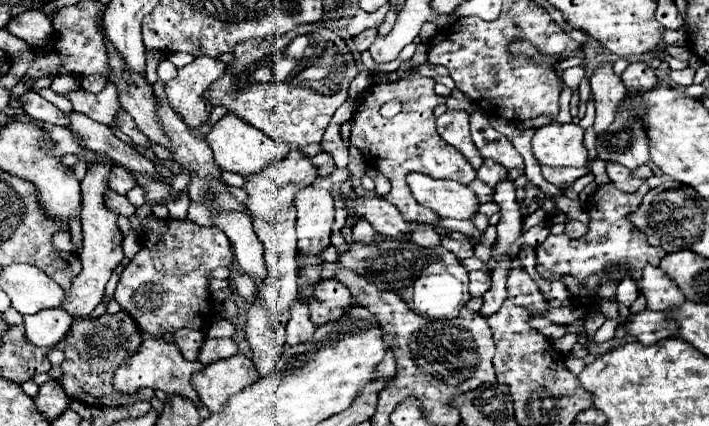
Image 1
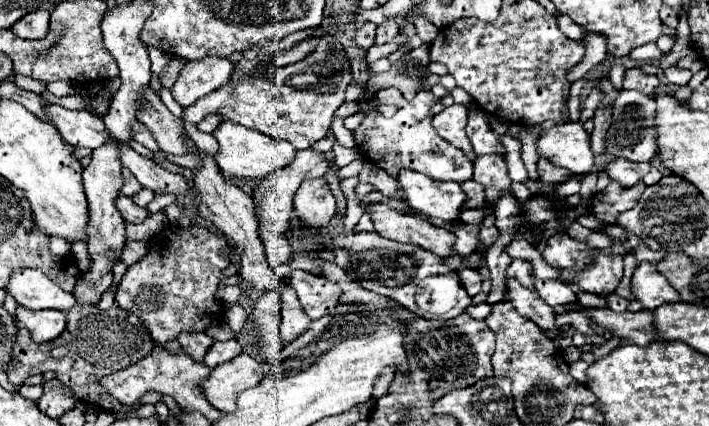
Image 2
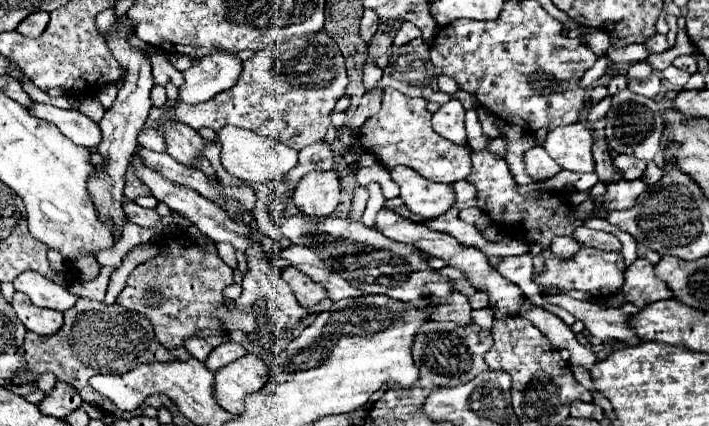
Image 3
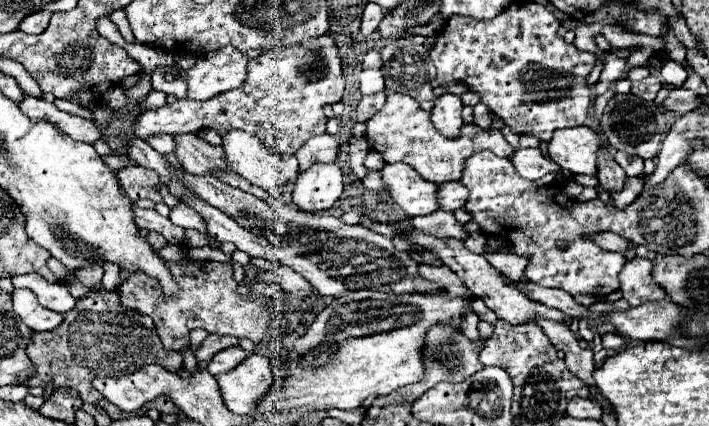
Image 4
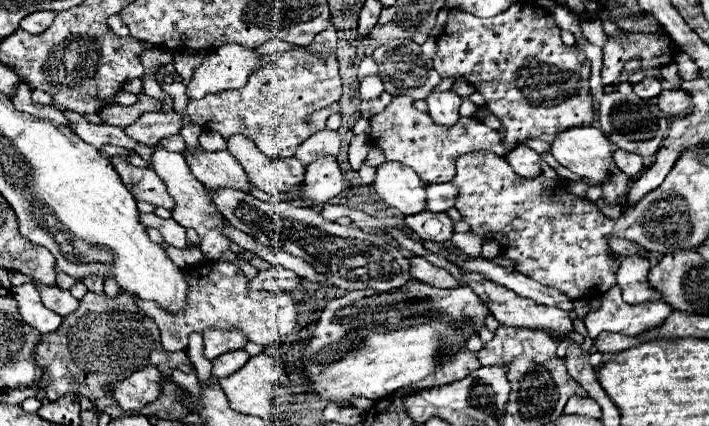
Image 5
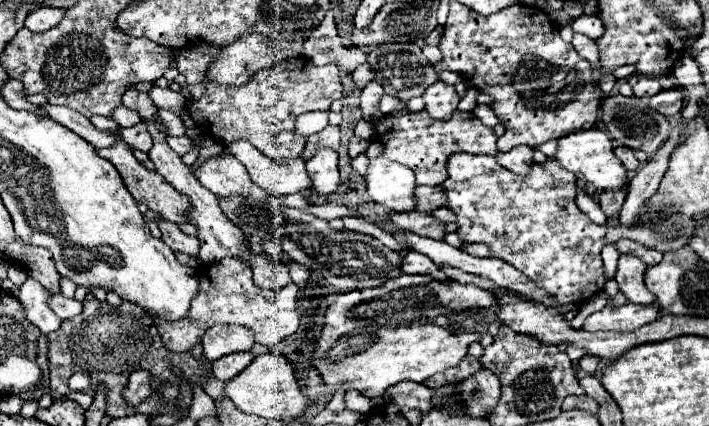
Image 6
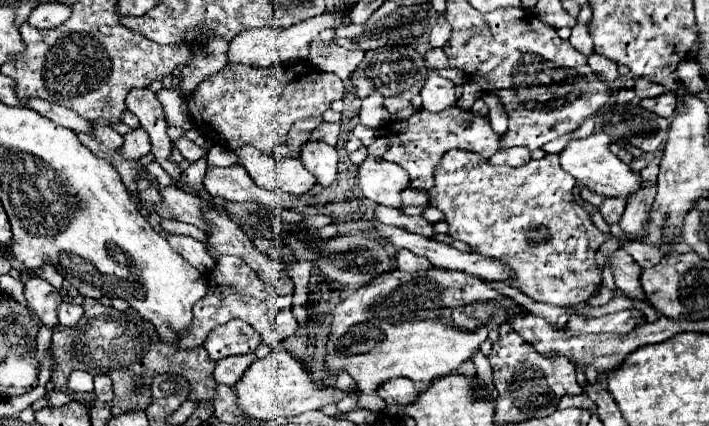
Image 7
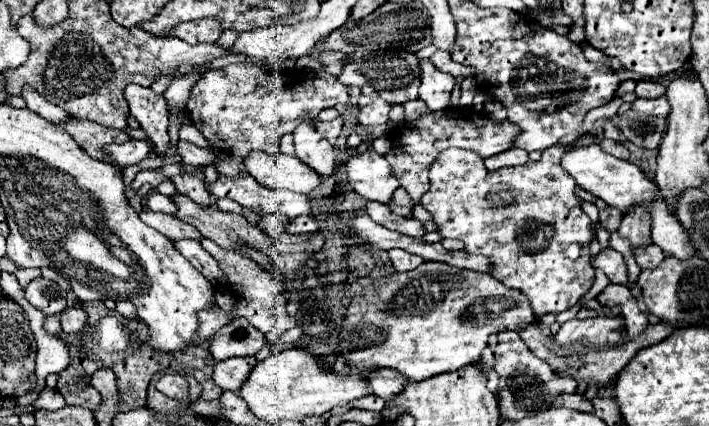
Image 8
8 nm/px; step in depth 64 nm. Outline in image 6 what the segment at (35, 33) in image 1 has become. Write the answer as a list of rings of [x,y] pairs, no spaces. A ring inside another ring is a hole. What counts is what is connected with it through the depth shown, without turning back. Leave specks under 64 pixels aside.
[[[38,8],[36,12],[28,14],[24,26],[32,32],[44,32],[44,30],[50,30],[52,26],[56,26],[62,16],[64,16],[64,10],[60,10],[60,8]]]

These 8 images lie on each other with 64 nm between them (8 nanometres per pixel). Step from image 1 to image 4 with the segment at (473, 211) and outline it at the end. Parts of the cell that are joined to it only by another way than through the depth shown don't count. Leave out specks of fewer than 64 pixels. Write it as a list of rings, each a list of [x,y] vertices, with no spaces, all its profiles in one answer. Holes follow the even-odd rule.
[[[386,164],[382,182],[390,188],[392,202],[396,202],[410,218],[426,216],[440,208],[436,202],[440,186],[422,180],[408,164]]]

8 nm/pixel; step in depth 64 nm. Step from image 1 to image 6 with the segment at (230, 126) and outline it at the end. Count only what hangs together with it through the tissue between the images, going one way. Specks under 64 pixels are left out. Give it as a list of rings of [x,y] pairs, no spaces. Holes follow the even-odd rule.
[[[236,140],[228,144],[228,150],[236,160],[240,160],[246,166],[252,182],[272,196],[298,194],[310,188],[310,180],[302,158],[274,162],[246,140]]]

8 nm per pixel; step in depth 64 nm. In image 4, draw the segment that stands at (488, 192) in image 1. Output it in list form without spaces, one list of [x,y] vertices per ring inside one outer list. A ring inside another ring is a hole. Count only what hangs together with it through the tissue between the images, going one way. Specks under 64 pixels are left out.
[[[448,182],[440,188],[440,204],[442,210],[458,210],[468,202],[468,192],[460,182]]]

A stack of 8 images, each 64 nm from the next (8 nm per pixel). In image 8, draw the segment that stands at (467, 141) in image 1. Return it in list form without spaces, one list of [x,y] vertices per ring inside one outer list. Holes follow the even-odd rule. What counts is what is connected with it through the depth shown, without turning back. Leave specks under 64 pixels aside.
[[[420,60],[422,66],[422,84],[420,84],[420,100],[426,102],[430,110],[444,110],[450,106],[450,94],[454,90],[454,76],[440,72],[428,60]]]

